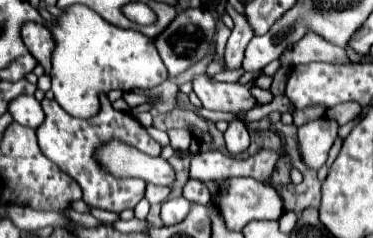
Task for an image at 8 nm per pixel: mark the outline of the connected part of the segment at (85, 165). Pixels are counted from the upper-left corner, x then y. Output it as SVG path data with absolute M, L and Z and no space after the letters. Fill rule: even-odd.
M105 93L101 95L101 111L91 119L71 117L67 111L61 109L61 105L57 101L49 101L49 99L43 99L41 107L45 113L45 121L41 123L41 127L37 127L39 147L45 157L49 157L61 171L71 175L81 185L83 201L87 205L115 211L115 213L121 213L123 209L133 209L143 199L145 183L141 179L117 179L117 177L111 177L109 173L101 171L99 163L95 161L95 151L99 145L107 143L109 139L121 139L121 141L137 147L139 151L145 151L145 153L151 153L157 157L157 155L161 155L161 145L155 139L151 139L149 133L141 127L141 123L135 121L129 113L115 111Z

